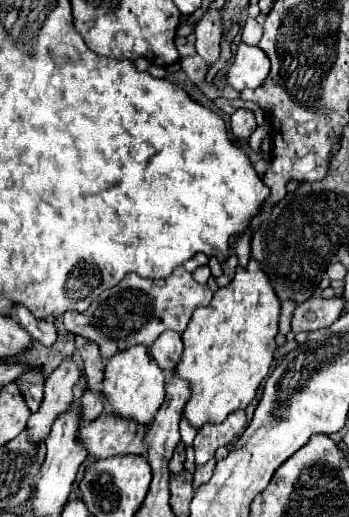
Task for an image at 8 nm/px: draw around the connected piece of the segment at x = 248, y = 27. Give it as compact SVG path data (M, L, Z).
M247 19L243 23L243 31L241 31L241 39L243 43L249 43L249 45L257 45L261 41L261 35L263 35L263 27L255 21L255 19Z

